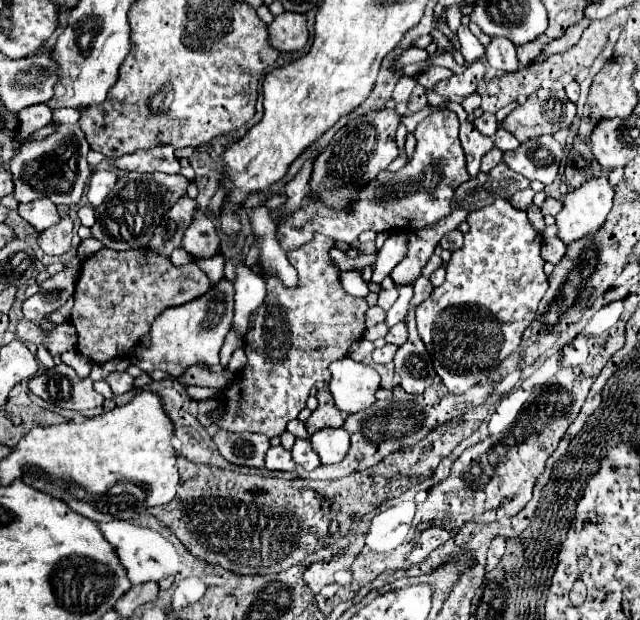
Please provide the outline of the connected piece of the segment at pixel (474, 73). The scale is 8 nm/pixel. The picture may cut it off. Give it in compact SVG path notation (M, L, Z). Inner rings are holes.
M476 60L472 62L466 70L450 76L448 80L442 80L438 84L434 84L434 92L448 98L448 96L470 96L472 92L476 92L478 82L484 78L484 62Z

